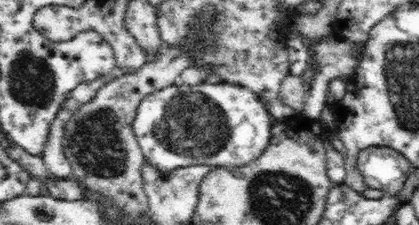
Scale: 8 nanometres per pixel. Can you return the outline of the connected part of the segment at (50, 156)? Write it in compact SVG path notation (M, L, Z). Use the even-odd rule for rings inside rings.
M62 120L52 122L43 150L43 161L54 178L71 179L71 163L68 162L62 150L63 138L56 138L56 136L62 136L62 126L65 126Z

